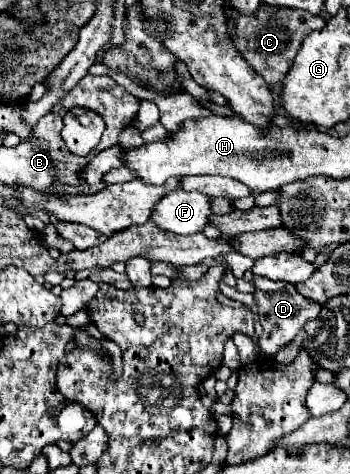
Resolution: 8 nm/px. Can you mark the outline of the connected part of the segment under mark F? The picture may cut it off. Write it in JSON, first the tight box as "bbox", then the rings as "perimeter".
{"bbox":[152,190,212,236],"perimeter":[[[174,190],[154,208],[152,220],[162,230],[190,236],[202,232],[212,214],[212,198],[202,192]]]}

